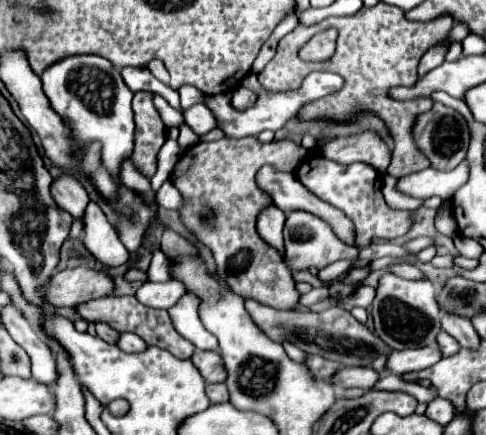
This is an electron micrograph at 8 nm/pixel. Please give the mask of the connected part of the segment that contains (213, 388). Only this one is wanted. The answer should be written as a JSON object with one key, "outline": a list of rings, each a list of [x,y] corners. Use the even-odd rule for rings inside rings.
{"outline":[[[208,383],[206,385],[206,395],[210,397],[212,403],[228,401],[228,389],[226,389],[224,383]]]}

